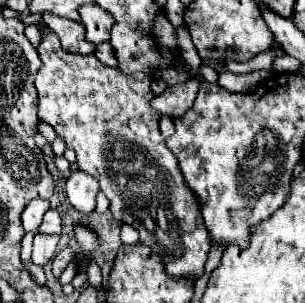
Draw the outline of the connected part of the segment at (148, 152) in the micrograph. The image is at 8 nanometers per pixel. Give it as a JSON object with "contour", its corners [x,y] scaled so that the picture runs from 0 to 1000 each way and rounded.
{"contour":[[[125,69],[118,89],[138,109],[138,135],[125,149],[138,221],[118,248],[125,393],[170,413],[216,485],[249,498],[256,558],[269,558],[275,571],[302,571],[321,591],[334,637],[361,663],[367,716],[413,743],[433,743],[459,769],[459,802],[479,802],[505,835],[531,842],[544,901],[570,914],[656,914],[669,901],[669,868],[695,815],[695,789],[662,723],[656,670],[616,604],[597,591],[584,525],[544,485],[544,459],[525,439],[525,373],[492,347],[505,320],[492,294],[505,254],[492,254],[485,241],[413,248],[393,228],[367,228],[328,208],[308,182],[230,182],[203,168],[190,122],[170,96],[151,89],[144,69]]]}

